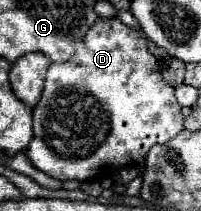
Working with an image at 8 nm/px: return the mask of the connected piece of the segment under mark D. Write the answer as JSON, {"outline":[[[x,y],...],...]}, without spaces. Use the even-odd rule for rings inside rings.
{"outline":[[[99,17],[95,21],[95,25],[89,27],[87,35],[77,41],[77,47],[75,47],[71,59],[67,59],[63,63],[51,63],[49,65],[41,99],[39,99],[39,103],[33,109],[33,139],[29,143],[29,153],[27,153],[27,157],[31,159],[31,163],[37,169],[45,171],[47,175],[51,175],[51,177],[55,177],[59,181],[65,181],[65,179],[85,181],[101,167],[125,167],[125,165],[139,165],[139,163],[143,163],[147,153],[149,153],[149,149],[153,145],[167,143],[167,141],[171,141],[175,135],[179,135],[183,131],[183,113],[181,113],[181,105],[177,103],[175,89],[165,83],[165,79],[161,75],[161,61],[149,53],[147,45],[149,45],[149,39],[143,35],[141,29],[133,29],[133,27],[125,25],[123,21],[119,21],[115,17],[113,19]]]}

